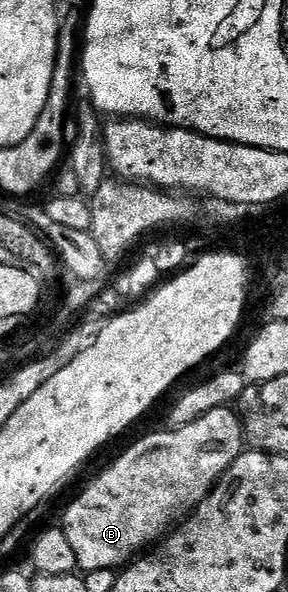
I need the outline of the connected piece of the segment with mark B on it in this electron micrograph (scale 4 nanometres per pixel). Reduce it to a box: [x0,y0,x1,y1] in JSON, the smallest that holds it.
[63,407,246,573]

